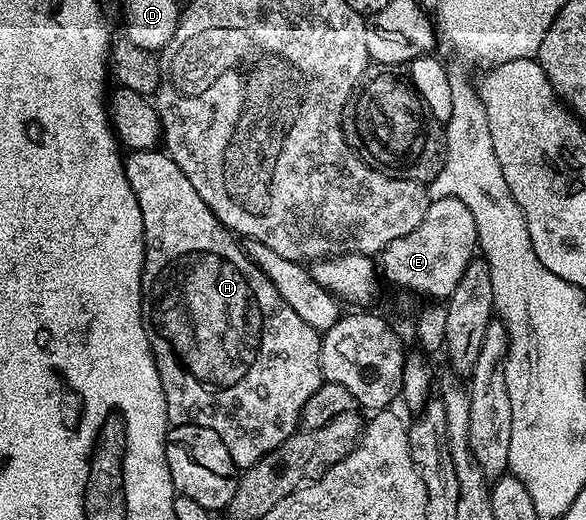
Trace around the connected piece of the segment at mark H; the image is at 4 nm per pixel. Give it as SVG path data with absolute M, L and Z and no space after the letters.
M152 150L150 152L131 152L126 157L123 165L123 173L129 178L129 186L133 190L133 194L137 198L137 206L141 208L141 222L143 223L143 325L147 331L149 338L149 346L151 352L155 356L155 365L159 371L159 377L163 383L165 390L165 398L167 399L167 423L168 425L196 424L201 427L208 427L209 430L216 431L220 435L222 442L228 447L229 454L235 463L236 469L246 470L252 464L258 462L262 456L268 456L270 452L274 452L277 446L281 446L281 442L285 442L300 427L299 415L305 406L305 402L309 402L309 398L313 398L313 394L322 386L325 381L323 379L323 371L321 370L321 358L319 357L319 342L321 334L317 330L313 330L313 326L309 326L309 322L304 322L298 314L293 310L293 306L289 306L281 298L281 294L277 294L277 290L273 286L273 282L269 282L269 278L252 262L242 247L239 248L236 237L228 232L226 228L220 224L216 216L209 210L209 206L201 198L201 194L197 194L197 190L193 190L193 184L189 182L189 178L185 178L185 174L181 174L181 166L177 166L177 162L173 162L173 158L168 156L166 151Z

